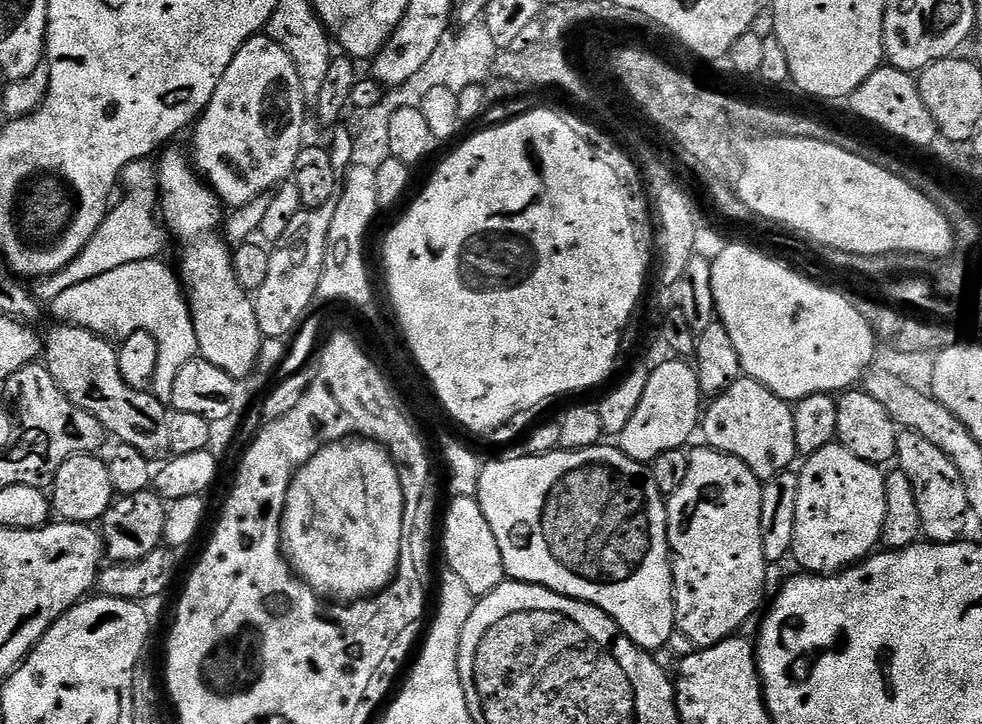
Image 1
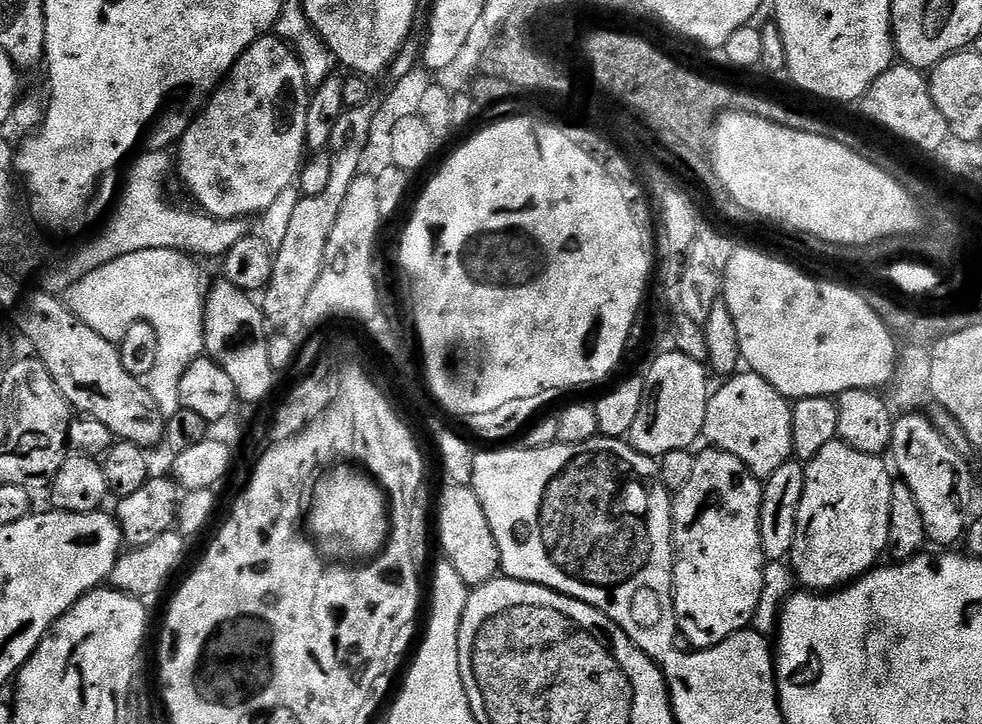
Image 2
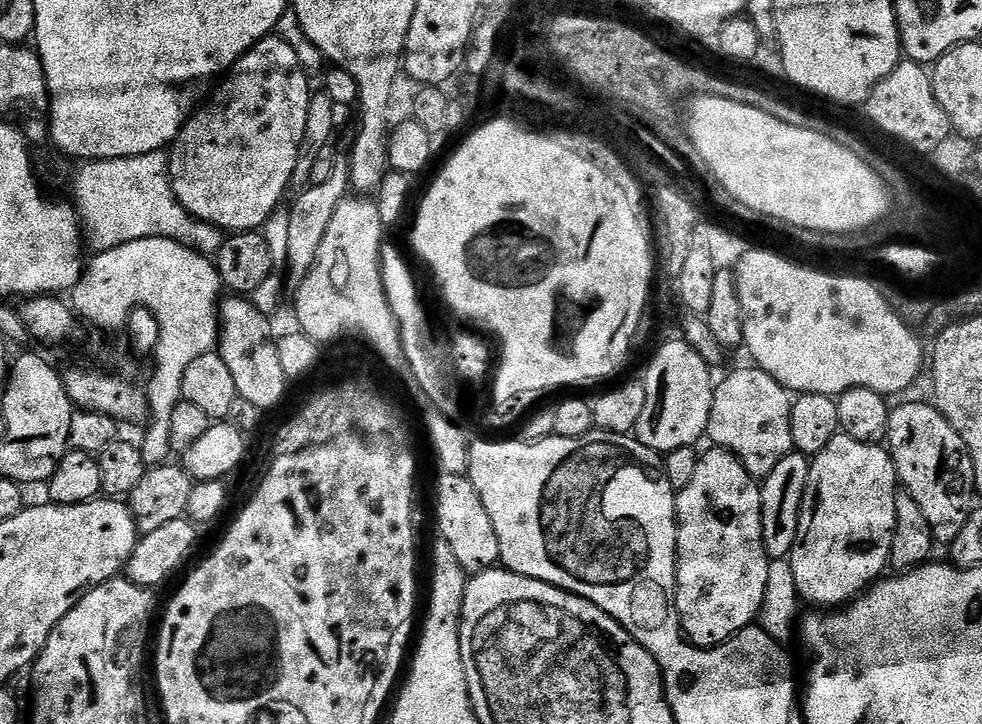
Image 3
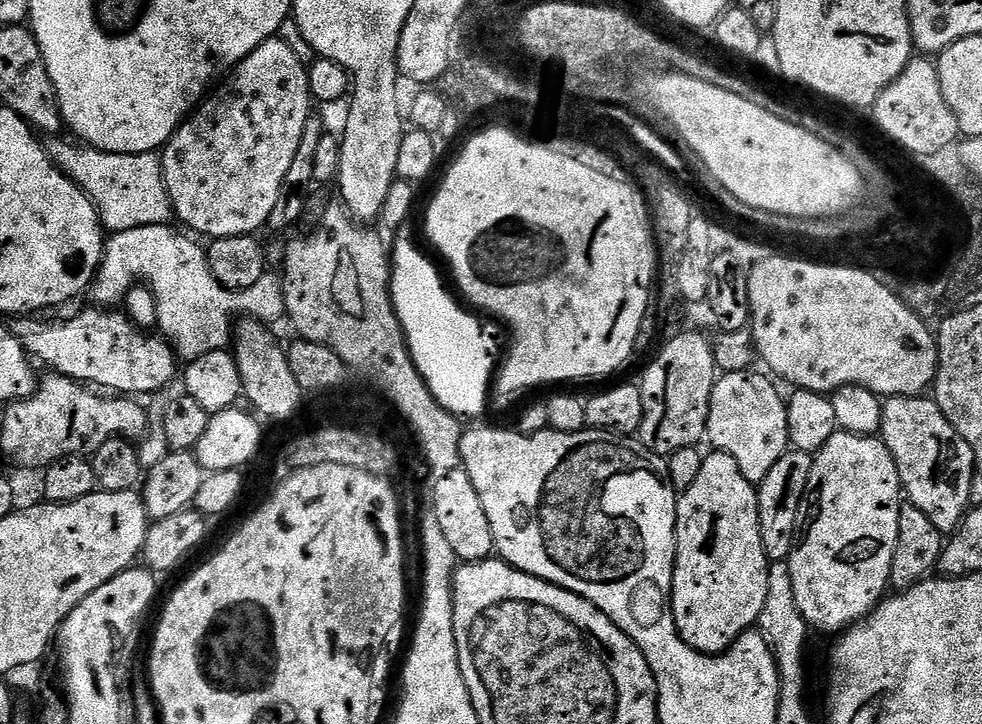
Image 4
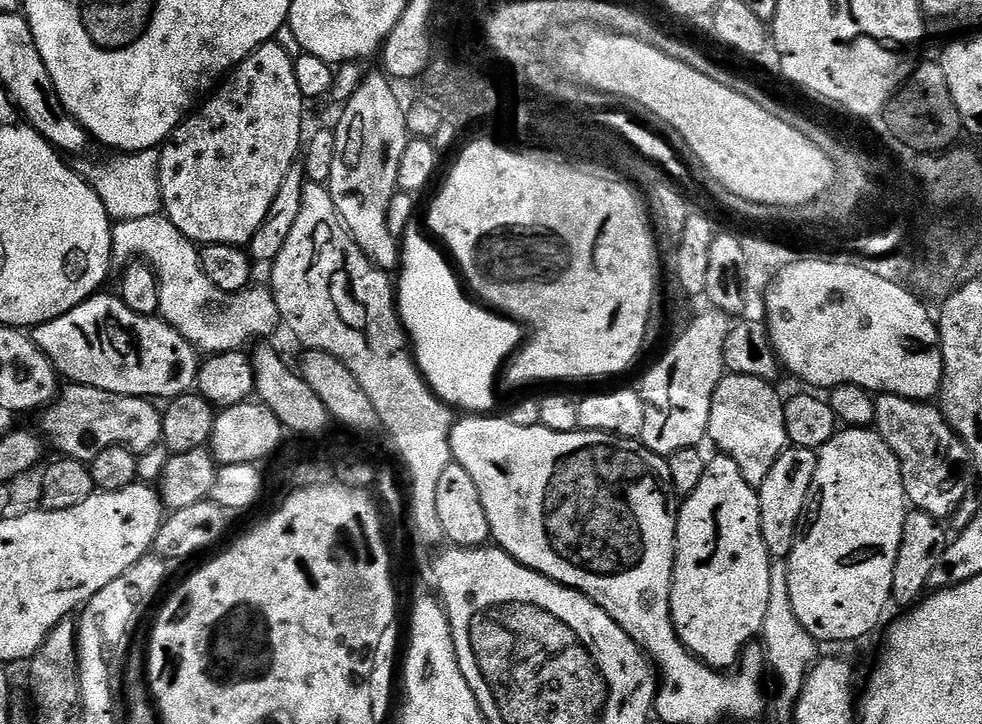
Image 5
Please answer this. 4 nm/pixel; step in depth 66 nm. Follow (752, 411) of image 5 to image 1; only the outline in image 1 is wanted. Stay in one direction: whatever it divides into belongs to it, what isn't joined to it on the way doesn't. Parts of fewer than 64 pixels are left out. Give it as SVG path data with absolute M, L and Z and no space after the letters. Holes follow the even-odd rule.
M738 379L734 386L730 386L709 404L712 405L709 408L707 405L702 416L703 443L750 466L761 482L789 471L793 467L792 463L798 460L794 442L793 405L778 398L757 380Z

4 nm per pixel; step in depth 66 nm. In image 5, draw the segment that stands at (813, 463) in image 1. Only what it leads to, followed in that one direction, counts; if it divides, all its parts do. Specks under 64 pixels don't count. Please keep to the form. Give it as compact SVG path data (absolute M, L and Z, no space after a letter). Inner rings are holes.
M845 427L819 448L814 482L810 482L796 541L786 561L790 604L798 622L817 642L844 644L847 640L860 640L879 626L884 611L890 608L894 562L909 511L900 463L879 432L871 427Z

